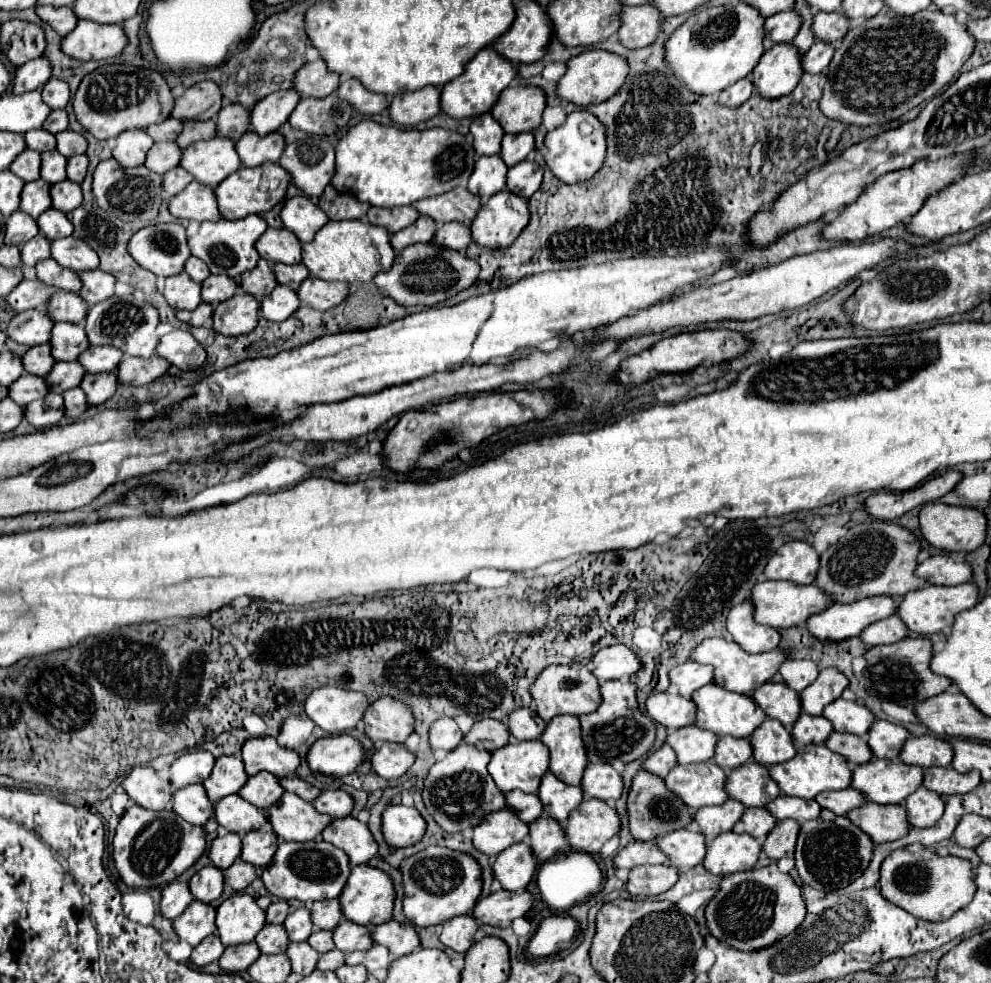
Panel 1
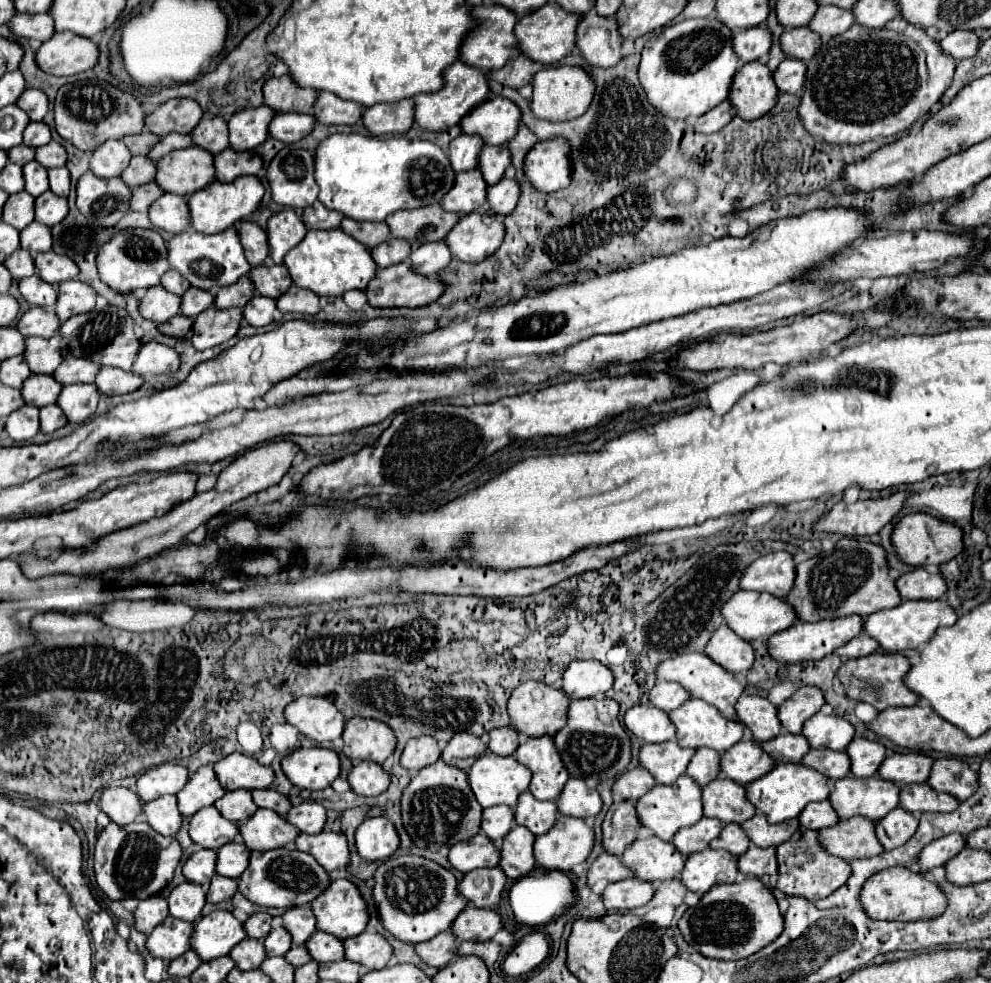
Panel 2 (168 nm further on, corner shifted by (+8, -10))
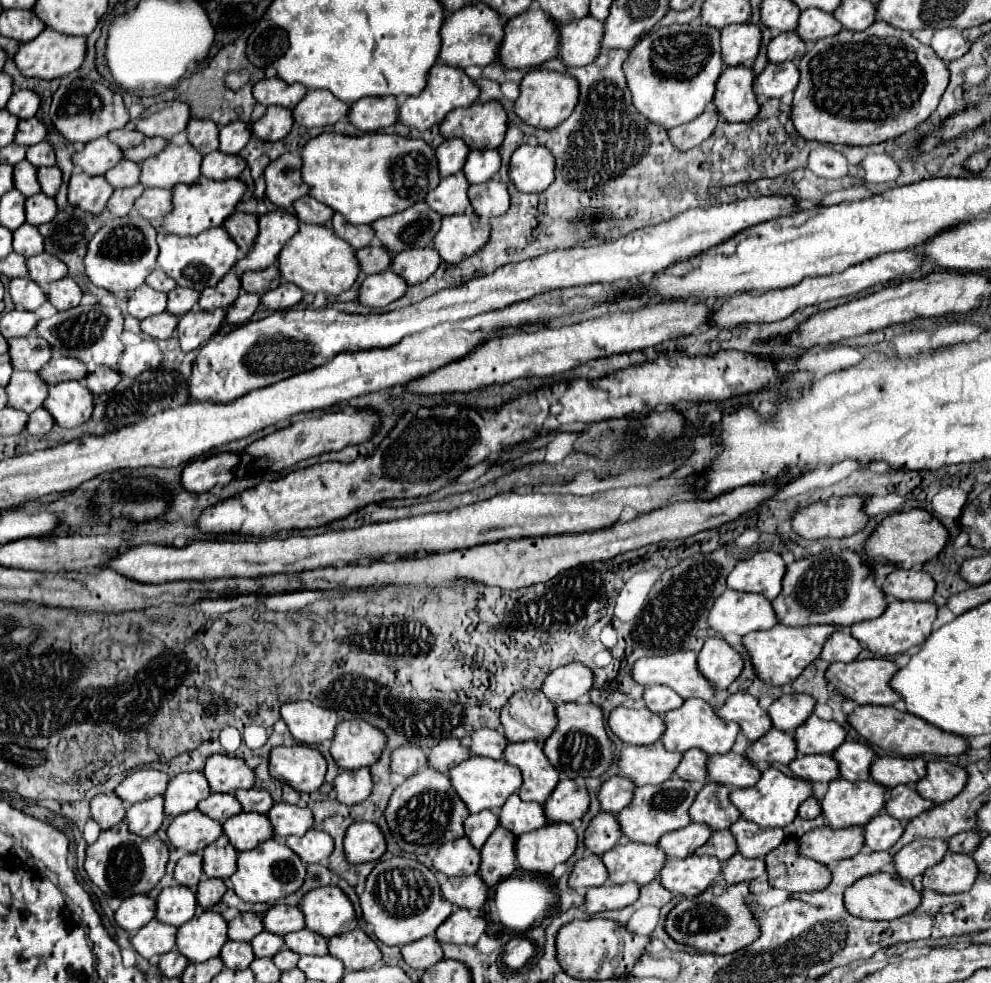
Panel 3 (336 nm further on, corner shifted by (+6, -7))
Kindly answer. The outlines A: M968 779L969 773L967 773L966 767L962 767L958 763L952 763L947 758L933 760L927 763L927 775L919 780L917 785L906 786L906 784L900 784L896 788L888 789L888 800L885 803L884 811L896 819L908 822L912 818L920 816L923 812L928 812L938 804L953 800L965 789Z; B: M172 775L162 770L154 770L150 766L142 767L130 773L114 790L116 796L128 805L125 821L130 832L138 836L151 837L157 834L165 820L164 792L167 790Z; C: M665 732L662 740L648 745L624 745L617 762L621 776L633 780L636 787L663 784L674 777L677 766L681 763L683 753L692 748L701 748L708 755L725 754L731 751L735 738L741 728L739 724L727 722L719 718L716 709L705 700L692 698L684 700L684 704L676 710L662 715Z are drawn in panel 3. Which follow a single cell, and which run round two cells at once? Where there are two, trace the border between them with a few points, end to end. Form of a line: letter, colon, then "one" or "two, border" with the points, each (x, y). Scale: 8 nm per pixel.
A: two, border (915, 786), (922, 795), (938, 803)
B: two, border (163, 795), (158, 794), (136, 801), (129, 806)
C: two, border (662, 740), (661, 743), (666, 749), (682, 753)

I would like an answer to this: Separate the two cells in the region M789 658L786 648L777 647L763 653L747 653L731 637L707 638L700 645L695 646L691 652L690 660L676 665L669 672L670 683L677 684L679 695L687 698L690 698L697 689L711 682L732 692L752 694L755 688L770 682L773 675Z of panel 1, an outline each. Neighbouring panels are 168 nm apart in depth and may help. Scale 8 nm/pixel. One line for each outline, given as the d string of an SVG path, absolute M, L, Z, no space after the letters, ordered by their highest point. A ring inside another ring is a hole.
M731 637L704 639L690 655L690 660L712 666L714 683L720 685L720 688L744 694L752 694L755 688L770 682L789 658L788 650L779 647L763 653L747 653Z
M692 660L676 665L669 672L669 677L670 683L678 685L679 695L687 698L690 698L694 691L707 685L707 683L714 682L712 666Z

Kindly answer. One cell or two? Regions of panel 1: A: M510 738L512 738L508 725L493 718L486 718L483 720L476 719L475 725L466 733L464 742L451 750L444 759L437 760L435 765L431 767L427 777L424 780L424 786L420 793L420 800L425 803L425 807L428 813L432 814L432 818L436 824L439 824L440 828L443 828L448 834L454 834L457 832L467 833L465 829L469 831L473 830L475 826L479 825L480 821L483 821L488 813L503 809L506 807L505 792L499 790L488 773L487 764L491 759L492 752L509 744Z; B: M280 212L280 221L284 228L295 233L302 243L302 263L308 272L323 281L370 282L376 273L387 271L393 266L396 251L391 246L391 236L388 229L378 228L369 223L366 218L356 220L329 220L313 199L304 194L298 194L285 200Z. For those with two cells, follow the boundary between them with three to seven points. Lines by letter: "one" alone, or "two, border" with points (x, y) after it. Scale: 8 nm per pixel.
A: two, border (464, 742), (466, 741), (476, 747), (483, 747), (491, 752)
B: two, border (328, 219), (308, 242), (302, 244)

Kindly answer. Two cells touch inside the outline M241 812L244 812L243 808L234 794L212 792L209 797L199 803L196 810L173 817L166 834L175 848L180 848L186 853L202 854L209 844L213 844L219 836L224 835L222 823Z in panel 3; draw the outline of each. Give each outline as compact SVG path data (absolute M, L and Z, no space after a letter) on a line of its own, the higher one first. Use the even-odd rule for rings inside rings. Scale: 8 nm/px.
M212 792L209 797L199 803L197 809L205 813L205 816L209 816L213 820L218 820L219 823L224 823L231 816L244 812L234 794L219 792Z
M199 809L173 817L166 834L175 848L197 854L202 854L209 844L224 835L222 823L205 816Z

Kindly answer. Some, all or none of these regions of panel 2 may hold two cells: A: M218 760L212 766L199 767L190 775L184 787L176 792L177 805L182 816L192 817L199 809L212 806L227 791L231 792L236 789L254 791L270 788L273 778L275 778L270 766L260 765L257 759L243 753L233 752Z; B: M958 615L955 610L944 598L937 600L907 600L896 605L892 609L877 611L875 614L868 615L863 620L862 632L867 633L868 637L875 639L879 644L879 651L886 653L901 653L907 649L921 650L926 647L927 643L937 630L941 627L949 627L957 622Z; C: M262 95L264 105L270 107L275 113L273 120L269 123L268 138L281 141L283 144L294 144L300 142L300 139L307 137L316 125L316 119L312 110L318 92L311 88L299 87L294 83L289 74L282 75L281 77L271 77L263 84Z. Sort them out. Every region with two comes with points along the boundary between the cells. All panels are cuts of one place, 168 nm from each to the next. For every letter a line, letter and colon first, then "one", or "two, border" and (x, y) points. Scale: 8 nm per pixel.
A: two, border (212, 766), (214, 776), (226, 791)
B: one
C: two, border (275, 113), (279, 111), (310, 113)

